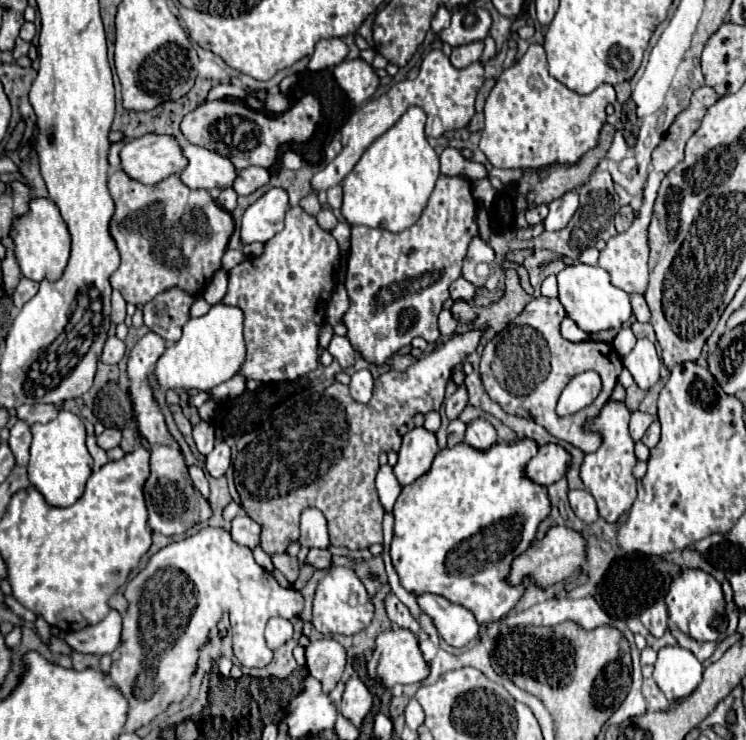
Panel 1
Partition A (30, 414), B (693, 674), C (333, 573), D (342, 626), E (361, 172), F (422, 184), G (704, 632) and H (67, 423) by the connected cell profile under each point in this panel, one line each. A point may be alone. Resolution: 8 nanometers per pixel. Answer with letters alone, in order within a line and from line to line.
A
B
C D
E F
G
H

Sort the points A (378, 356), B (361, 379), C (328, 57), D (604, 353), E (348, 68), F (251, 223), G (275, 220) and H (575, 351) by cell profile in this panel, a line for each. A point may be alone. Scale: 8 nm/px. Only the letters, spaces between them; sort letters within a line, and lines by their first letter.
A
B
C
D H
E
F G

